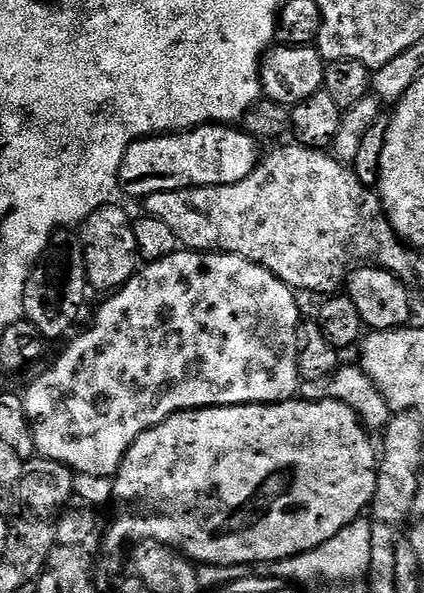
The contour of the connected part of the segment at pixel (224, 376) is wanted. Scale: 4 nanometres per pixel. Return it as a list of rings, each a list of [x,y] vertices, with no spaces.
[[[180,251],[160,261],[144,264],[123,288],[112,292],[111,297],[99,309],[95,322],[60,355],[52,369],[47,369],[22,394],[27,418],[35,436],[36,450],[53,463],[67,465],[76,474],[84,473],[94,477],[114,478],[121,463],[142,433],[165,423],[175,413],[187,413],[191,409],[208,409],[214,405],[253,405],[274,403],[296,396],[301,382],[299,361],[301,337],[295,334],[295,324],[299,321],[299,301],[296,290],[265,267],[232,253],[200,253]]]

